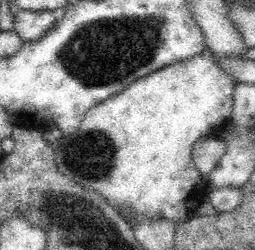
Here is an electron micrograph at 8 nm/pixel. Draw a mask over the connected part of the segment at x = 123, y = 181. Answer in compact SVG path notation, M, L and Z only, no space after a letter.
M208 47L191 59L167 65L163 70L137 79L118 95L91 107L71 143L59 139L59 147L55 149L59 171L85 189L97 191L121 217L131 212L135 222L168 220L176 227L182 225L193 214L191 202L195 197L195 185L204 182L192 161L195 143L204 136L214 135L229 122L236 84L233 77L219 67Z

